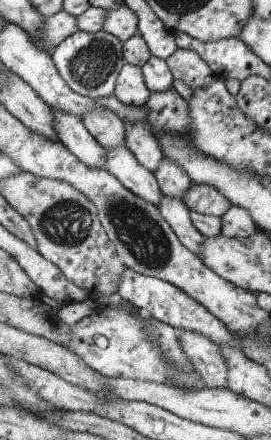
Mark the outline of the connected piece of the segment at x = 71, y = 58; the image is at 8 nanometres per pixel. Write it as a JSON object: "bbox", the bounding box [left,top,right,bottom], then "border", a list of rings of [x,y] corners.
{"bbox":[51,29,126,99],"border":[[[79,29],[53,49],[51,58],[69,86],[76,93],[92,99],[114,95],[119,73],[126,63],[123,59],[123,42],[104,30],[88,33]]]}

